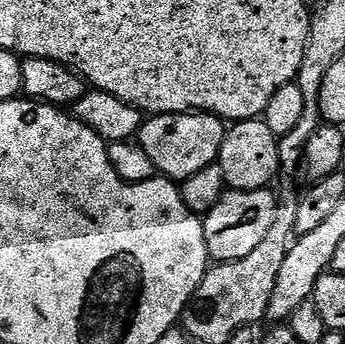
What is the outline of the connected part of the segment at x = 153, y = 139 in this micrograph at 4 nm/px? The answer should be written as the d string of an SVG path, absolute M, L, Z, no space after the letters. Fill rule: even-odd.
M157 114L145 117L140 126L138 144L142 152L154 160L154 168L163 177L182 184L194 176L194 172L202 172L202 168L213 165L219 159L225 133L225 119L216 114Z

